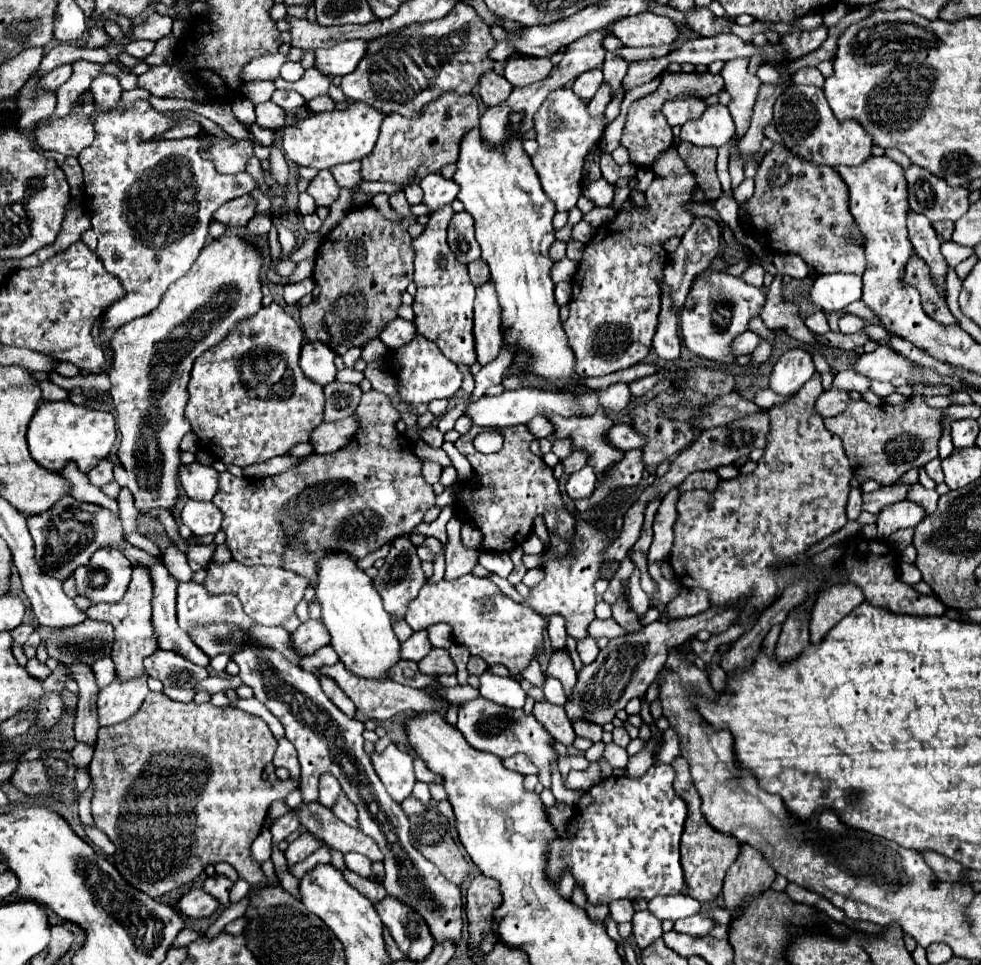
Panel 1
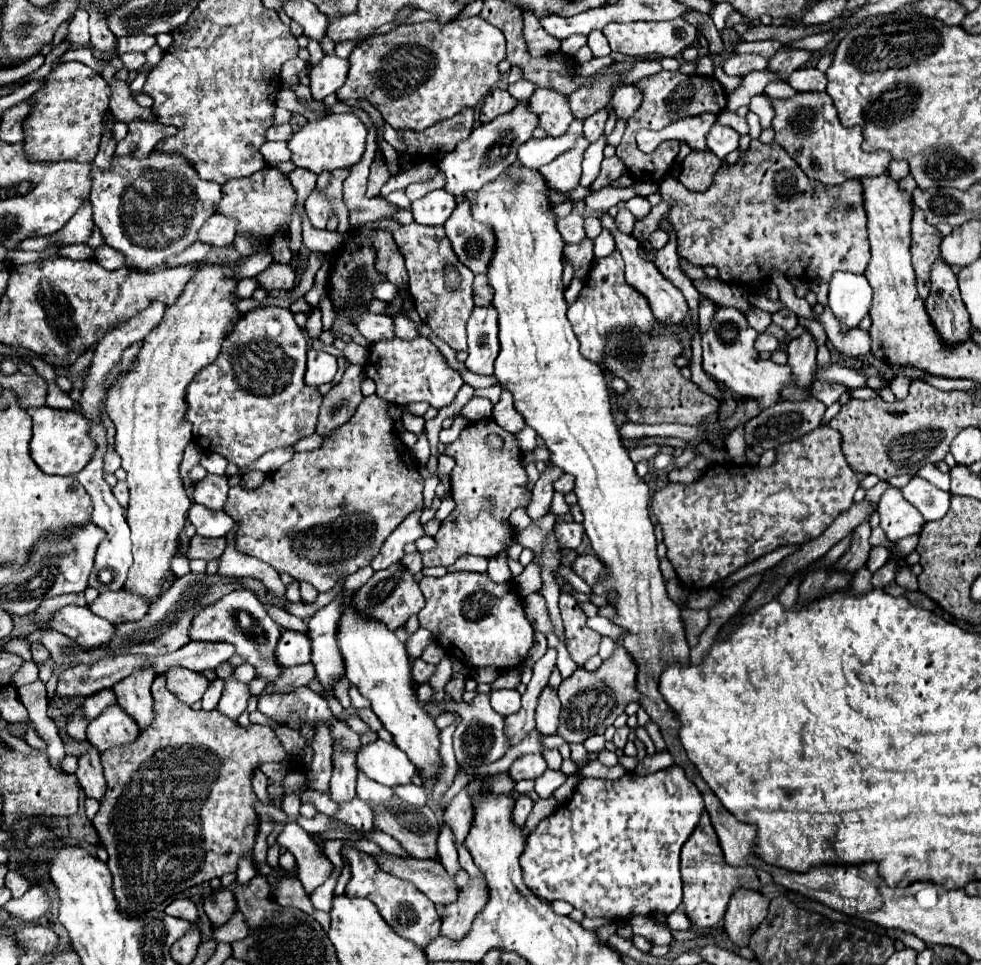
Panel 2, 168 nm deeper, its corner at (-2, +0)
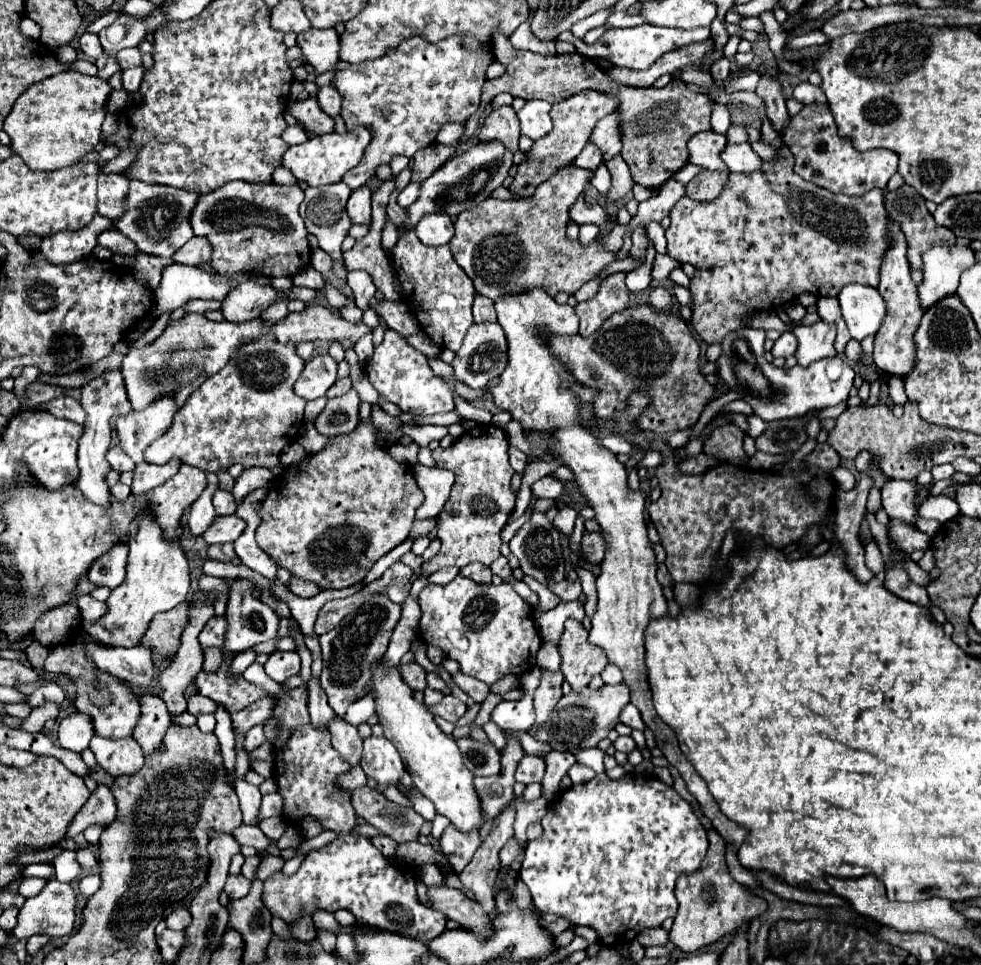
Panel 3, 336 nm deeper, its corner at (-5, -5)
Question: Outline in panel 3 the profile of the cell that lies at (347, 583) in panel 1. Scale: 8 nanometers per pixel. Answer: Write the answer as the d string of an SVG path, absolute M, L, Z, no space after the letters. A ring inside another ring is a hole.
M378 663L376 679L372 679L372 691L378 695L376 713L380 717L380 725L384 727L384 737L390 739L398 749L402 763L414 781L414 787L424 797L428 797L436 805L436 811L448 817L458 831L470 833L480 829L486 823L486 817L474 787L474 775L464 765L456 741L440 731L440 727L434 723L434 715L426 709L424 703L414 701L412 689L402 683L400 675L396 675L396 667L386 669L382 663Z

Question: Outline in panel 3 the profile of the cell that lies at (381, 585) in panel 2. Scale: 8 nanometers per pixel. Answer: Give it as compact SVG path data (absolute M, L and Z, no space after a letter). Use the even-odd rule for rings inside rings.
M374 595L360 609L346 615L332 631L320 635L322 647L322 675L320 683L328 695L328 703L336 715L344 717L350 703L362 699L372 685L372 665L376 665L390 643L392 631L400 619L402 607L392 603L386 595Z

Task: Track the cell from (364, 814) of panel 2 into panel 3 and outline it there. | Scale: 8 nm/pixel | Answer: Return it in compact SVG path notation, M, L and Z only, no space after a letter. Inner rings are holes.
M374 837L372 843L374 843L386 857L394 857L394 853L396 853L396 849L398 849L398 843L396 843L394 839L390 839L390 837Z

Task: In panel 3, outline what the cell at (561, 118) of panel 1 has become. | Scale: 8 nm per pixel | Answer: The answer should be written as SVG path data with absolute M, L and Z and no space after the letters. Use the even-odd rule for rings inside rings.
M526 101L526 105L518 111L518 119L520 119L520 127L522 127L522 135L530 137L530 139L542 139L550 129L552 129L552 121L550 121L550 103L548 101Z

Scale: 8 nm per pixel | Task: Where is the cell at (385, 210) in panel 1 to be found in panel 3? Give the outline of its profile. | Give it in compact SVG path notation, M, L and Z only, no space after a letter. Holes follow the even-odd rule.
M360 187L360 189L352 191L346 211L348 211L352 223L368 225L370 223L370 189Z

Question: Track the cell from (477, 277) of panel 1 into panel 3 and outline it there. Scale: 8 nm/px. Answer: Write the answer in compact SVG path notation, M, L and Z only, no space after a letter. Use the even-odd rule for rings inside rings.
M476 295L474 307L472 307L472 315L474 315L474 323L496 323L494 303L488 297Z

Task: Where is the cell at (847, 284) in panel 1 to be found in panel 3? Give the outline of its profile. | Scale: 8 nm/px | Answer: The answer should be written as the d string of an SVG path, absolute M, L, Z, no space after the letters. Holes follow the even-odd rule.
M850 283L840 291L838 301L852 339L862 341L868 335L878 333L886 317L886 303L876 289L868 285Z

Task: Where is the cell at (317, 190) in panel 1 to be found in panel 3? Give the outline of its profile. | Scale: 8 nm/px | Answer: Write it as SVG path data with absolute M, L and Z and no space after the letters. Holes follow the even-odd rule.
M416 37L406 39L400 43L396 51L390 51L384 55L384 59L376 59L376 63L360 63L360 65L348 65L348 69L336 71L332 85L342 95L342 119L348 129L366 127L372 131L372 141L366 147L366 153L362 161L344 175L344 183L350 189L358 189L366 185L380 165L388 165L394 155L406 155L412 157L418 149L428 147L434 143L438 129L444 123L462 123L466 121L478 107L480 107L480 91L486 81L486 67L494 61L494 55L488 51L464 51L460 47L460 39L444 39L436 45Z

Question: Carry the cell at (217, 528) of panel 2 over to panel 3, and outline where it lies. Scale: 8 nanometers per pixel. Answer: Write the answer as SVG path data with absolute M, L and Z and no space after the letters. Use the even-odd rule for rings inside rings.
M228 515L228 517L216 517L216 521L208 527L204 533L204 539L212 543L232 543L236 541L246 527L246 521L240 519L238 515Z

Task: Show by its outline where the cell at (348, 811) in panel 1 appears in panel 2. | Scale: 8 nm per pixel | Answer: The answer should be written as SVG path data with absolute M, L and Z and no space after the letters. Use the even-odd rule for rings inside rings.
M335 746L333 752L333 778L329 796L333 802L343 804L355 798L355 778L357 778L357 764L355 754L341 754L341 748Z

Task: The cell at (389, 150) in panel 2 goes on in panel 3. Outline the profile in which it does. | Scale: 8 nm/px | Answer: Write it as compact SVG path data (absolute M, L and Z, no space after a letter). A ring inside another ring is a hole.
M426 215L416 225L416 235L424 245L440 247L446 245L454 235L454 225L448 215Z

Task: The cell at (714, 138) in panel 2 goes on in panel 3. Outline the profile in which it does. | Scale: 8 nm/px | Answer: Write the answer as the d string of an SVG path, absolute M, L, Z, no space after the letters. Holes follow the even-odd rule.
M740 143L740 145L726 145L724 163L728 165L728 171L732 173L754 173L762 169L762 159L752 151L750 143Z

